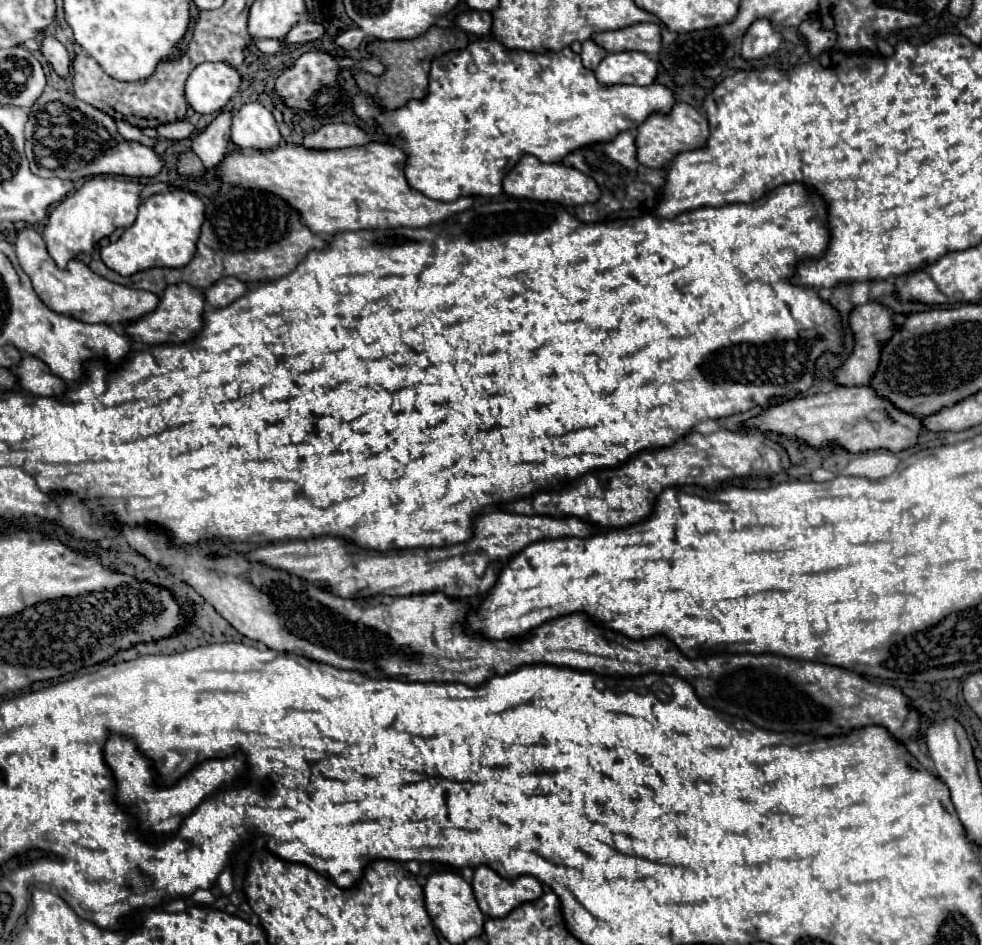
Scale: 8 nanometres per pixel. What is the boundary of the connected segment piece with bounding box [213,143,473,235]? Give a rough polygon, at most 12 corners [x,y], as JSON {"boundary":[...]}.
{"boundary":[[235,149],[213,175],[315,235],[427,227],[471,207],[407,187],[405,153]]}

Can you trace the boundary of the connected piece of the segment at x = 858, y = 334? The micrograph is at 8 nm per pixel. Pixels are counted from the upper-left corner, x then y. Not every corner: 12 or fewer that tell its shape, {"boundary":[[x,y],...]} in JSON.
{"boundary":[[879,303],[853,307],[853,353],[835,371],[837,385],[867,385],[879,351],[895,331]]}

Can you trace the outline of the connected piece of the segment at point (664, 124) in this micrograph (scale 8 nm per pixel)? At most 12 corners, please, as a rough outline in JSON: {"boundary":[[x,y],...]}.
{"boundary":[[687,103],[637,125],[637,161],[661,169],[703,147],[709,125]]}

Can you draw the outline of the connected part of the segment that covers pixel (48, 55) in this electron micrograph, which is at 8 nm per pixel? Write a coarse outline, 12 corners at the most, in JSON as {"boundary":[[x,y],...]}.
{"boundary":[[45,37],[41,53],[59,77],[67,77],[71,57],[55,39]]}

